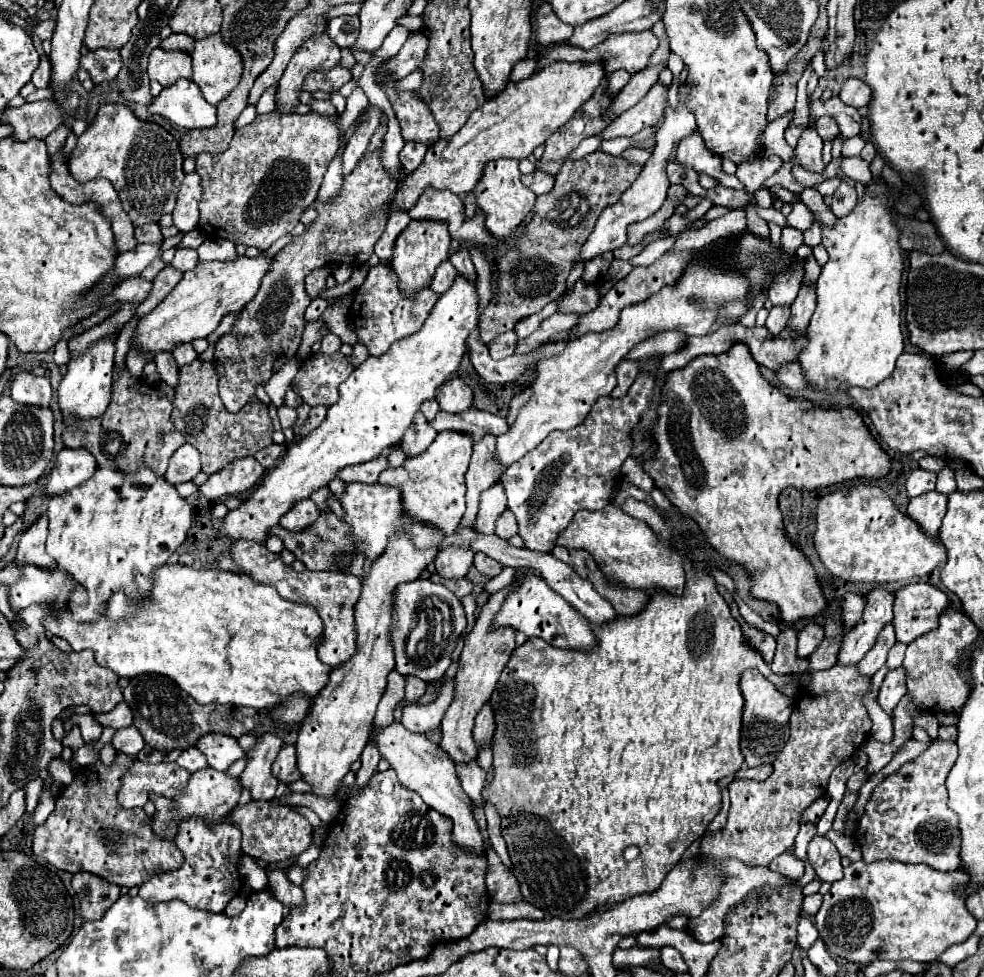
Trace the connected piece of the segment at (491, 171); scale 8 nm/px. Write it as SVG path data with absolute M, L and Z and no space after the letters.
M517 159L489 161L483 169L483 177L477 181L477 187L471 191L471 195L477 201L477 209L485 215L487 229L501 239L513 235L517 225L521 225L523 219L533 211L533 203L535 203L535 193L531 193L531 189L527 189L521 183L521 171Z

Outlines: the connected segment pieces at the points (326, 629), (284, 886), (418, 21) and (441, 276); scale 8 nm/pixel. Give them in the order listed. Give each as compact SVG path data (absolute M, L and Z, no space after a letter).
M239 539L233 541L231 549L231 559L235 561L235 565L249 575L253 581L261 581L261 583L269 583L275 585L277 591L281 593L281 597L285 599L297 599L297 603L307 603L317 607L319 617L323 619L323 635L319 639L319 661L323 661L327 667L335 669L339 665L343 665L343 661L349 661L355 653L355 617L353 617L353 607L361 595L361 581L359 577L343 571L301 571L297 573L293 567L285 565L279 555L273 555L267 551L267 547L255 543L255 541L247 541L247 539Z
M281 867L269 869L269 871L267 871L267 879L269 879L269 887L271 887L273 895L275 895L283 905L293 907L293 905L301 905L301 903L303 903L303 891L301 891L301 887L291 885L291 883L287 881L285 869L281 869Z
M423 15L419 16L405 16L399 19L397 24L404 26L410 32L419 31L424 25Z
M443 261L439 267L437 267L437 271L435 271L435 275L433 275L433 281L431 281L431 289L435 291L435 293L445 293L449 287L451 287L451 283L453 283L453 279L457 277L457 271L455 271L455 267L449 263L449 261Z

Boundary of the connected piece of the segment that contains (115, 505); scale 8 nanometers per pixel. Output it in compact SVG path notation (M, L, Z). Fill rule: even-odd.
M139 465L135 473L99 467L95 477L83 485L53 497L47 517L47 553L87 589L85 595L75 593L69 601L77 621L99 619L105 601L115 591L123 591L131 599L147 597L151 569L167 563L193 525L193 509L177 493L175 485L155 475L147 465Z

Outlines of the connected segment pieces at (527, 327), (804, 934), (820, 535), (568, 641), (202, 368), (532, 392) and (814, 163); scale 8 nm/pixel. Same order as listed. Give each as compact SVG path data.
M549 303L543 311L539 311L539 313L531 315L531 317L525 317L523 321L519 321L519 323L515 325L515 333L517 333L519 337L529 337L529 335L541 325L541 321L547 319L547 317L551 317L553 313L555 313L555 303Z
M805 915L799 917L799 925L797 925L797 943L803 949L809 949L813 945L813 941L817 939L817 929L813 925L813 921Z
M851 485L821 497L817 505L815 549L823 565L839 579L853 583L907 585L947 561L947 549L923 533L911 517L899 513L893 501L875 485Z
M519 569L515 575L515 583L517 583L517 589L511 591L507 601L503 601L491 629L513 627L515 631L521 631L527 637L541 637L549 641L551 645L563 647L563 649L593 649L595 647L595 637L589 629L587 619L581 613L577 613L559 593L555 593L543 581L543 577L535 575L531 569Z
M195 359L191 365L179 369L179 383L175 385L171 415L177 431L181 431L187 443L195 445L195 449L201 453L201 465L207 475L221 471L239 457L253 457L257 451L273 443L273 423L269 417L269 409L257 397L251 397L251 401L239 413L227 413L217 391L217 367L219 363L215 359Z
M695 261L695 265L691 265L685 271L685 275L679 279L679 283L675 287L663 287L659 293L651 295L647 301L641 301L639 305L631 305L631 307L623 309L619 323L613 329L603 331L603 333L585 333L585 337L571 341L561 355L539 361L535 367L535 381L529 383L527 387L523 387L519 393L515 393L515 397L509 403L509 415L507 415L509 431L505 435L497 437L495 461L503 469L507 469L515 461L519 461L527 451L535 449L551 431L555 431L555 429L567 431L567 429L577 427L585 419L585 411L591 411L593 403L599 397L609 395L613 391L613 387L617 385L615 371L613 371L615 365L627 355L627 351L631 347L641 343L649 333L669 329L669 331L681 331L687 335L707 335L707 331L715 323L715 311L717 311L719 303L733 301L733 299L745 299L747 291L749 291L749 283L745 277L741 277L737 273L715 269L711 263L705 263L705 261Z
M805 127L803 137L799 137L799 143L795 147L795 161L809 171L823 173L825 165L821 161L821 149L823 149L823 139L817 135L813 127Z

